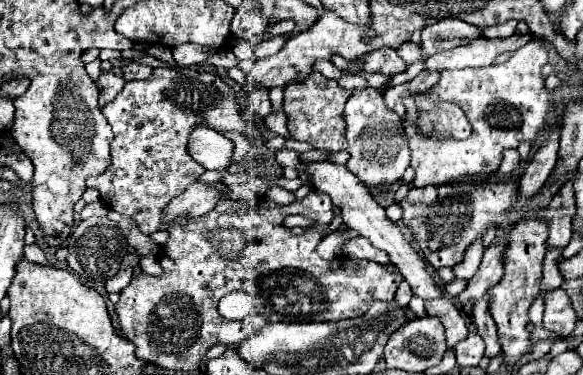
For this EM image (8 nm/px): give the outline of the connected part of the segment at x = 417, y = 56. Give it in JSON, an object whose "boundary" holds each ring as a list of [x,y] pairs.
{"boundary":[[[405,43],[405,45],[401,45],[399,49],[397,49],[397,53],[401,55],[401,59],[405,61],[405,63],[417,63],[417,61],[423,61],[421,59],[421,55],[423,55],[423,51],[421,51],[421,47],[419,45],[415,45],[415,43]]]}

